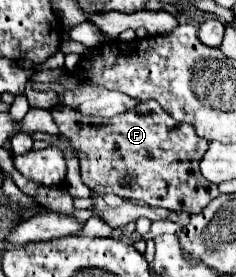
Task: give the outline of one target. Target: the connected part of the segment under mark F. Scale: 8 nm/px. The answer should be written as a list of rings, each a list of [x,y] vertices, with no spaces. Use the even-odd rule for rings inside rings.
[[[152,100],[140,102],[132,112],[112,116],[112,118],[84,116],[76,112],[76,108],[58,104],[52,110],[52,118],[58,124],[60,134],[70,138],[74,148],[78,150],[82,182],[96,194],[116,194],[128,200],[138,200],[142,204],[156,204],[166,210],[176,210],[176,212],[184,210],[188,214],[202,212],[202,208],[206,208],[210,200],[220,196],[218,186],[208,182],[198,168],[204,152],[208,150],[208,140],[196,136],[190,124],[178,122],[166,112],[162,112],[160,104]]]

